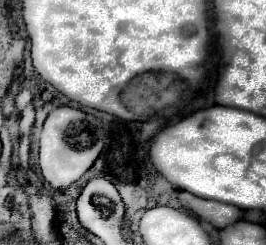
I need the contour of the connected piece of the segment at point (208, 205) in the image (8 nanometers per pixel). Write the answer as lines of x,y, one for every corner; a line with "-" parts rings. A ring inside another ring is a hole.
176,192
178,202
186,212
192,212
200,220
208,220
216,228
226,228
238,220
242,220
242,210
230,204
222,204
216,200
204,200
190,192

